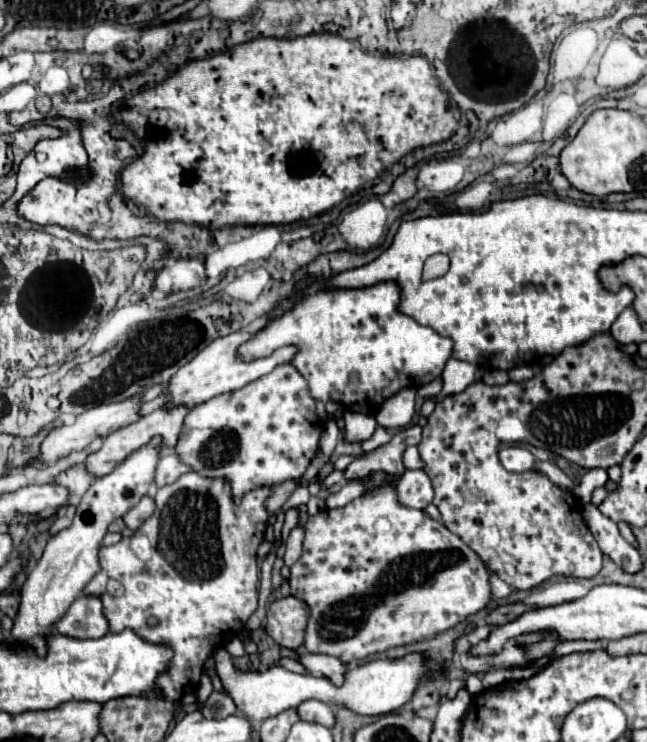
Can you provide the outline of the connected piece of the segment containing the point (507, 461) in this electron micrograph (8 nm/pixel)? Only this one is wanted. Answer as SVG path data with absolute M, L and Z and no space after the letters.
M505 446L499 450L499 460L509 472L525 472L535 466L535 456L521 446Z

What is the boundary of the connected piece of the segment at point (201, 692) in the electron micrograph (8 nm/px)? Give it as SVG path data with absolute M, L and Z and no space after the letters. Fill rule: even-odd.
M203 672L201 682L199 682L199 686L197 686L197 698L199 698L199 704L203 704L203 702L209 698L209 694L211 694L211 692L213 692L211 676L209 676L207 672Z

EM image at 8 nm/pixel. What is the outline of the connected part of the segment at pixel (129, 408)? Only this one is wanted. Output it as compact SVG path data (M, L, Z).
M131 396L127 400L121 400L121 402L113 402L113 404L101 404L101 406L95 406L87 412L83 412L81 416L77 416L75 424L71 426L61 426L61 428L55 428L47 434L45 442L41 444L41 460L35 462L33 466L41 466L41 464L49 464L49 462L55 462L57 458L63 458L75 450L83 450L87 448L89 442L93 442L95 438L107 438L109 434L137 422L141 418L139 410L143 406L143 400L141 396Z

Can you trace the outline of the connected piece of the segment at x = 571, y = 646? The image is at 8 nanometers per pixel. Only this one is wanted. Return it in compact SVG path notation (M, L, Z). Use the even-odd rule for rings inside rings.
M571 640L571 642L561 642L553 656L559 658L563 654L573 654L573 652L591 652L591 650L601 650L605 648L605 642L603 640Z

